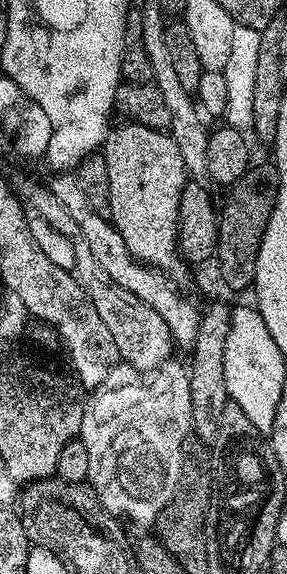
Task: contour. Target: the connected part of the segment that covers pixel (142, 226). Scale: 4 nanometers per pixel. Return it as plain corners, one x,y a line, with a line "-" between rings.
129,121
107,134
101,155
108,165
108,219
118,230
131,257
149,268
170,273
180,263
178,253
178,209
188,176
184,157
166,131
148,129

